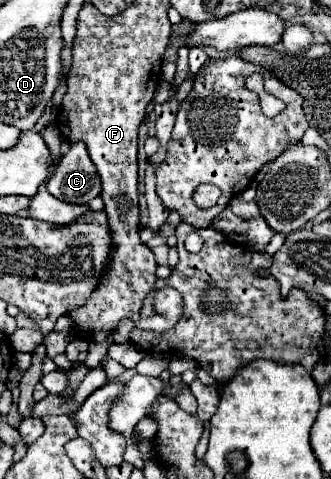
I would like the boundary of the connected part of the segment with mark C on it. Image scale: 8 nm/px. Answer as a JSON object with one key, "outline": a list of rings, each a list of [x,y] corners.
{"outline":[[[82,141],[72,143],[70,151],[62,155],[56,173],[46,181],[46,189],[56,199],[76,205],[86,205],[90,199],[100,195],[100,175]]]}

